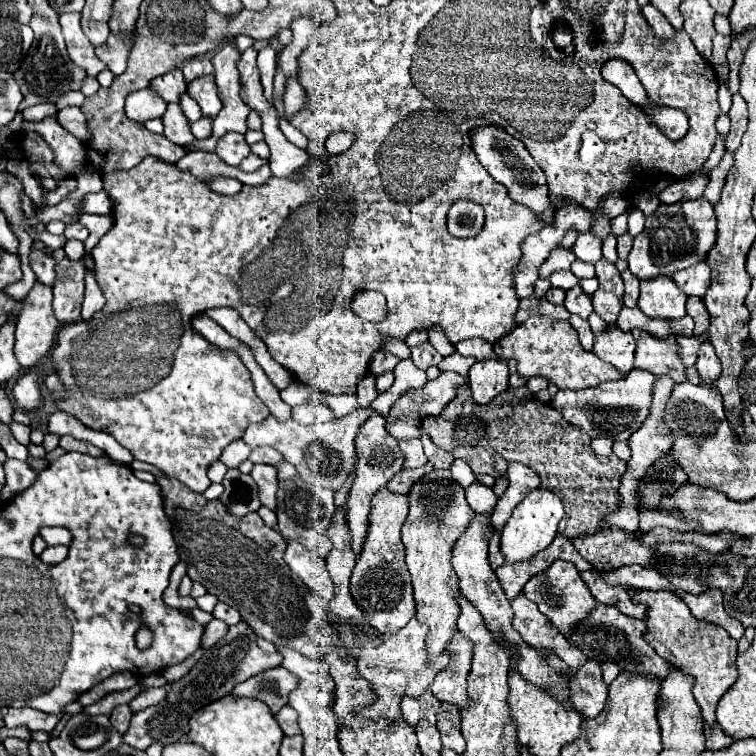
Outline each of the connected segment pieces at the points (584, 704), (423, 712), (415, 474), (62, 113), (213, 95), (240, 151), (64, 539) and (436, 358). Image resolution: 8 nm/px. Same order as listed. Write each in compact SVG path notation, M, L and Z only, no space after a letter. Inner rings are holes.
M588 661L570 679L570 701L586 717L598 717L606 707L608 685L602 681L600 663Z
M422 693L420 697L402 697L400 711L406 719L406 723L414 725L420 719L428 719L430 723L436 723L436 711L440 707L440 701L430 693Z
M426 463L426 465L418 467L418 469L402 469L402 471L400 471L398 475L394 475L394 479L388 483L388 489L390 489L392 493L408 493L410 487L412 487L412 483L416 483L418 479L422 479L422 475L430 473L432 469L434 469L432 463Z
M64 107L56 113L56 119L68 133L78 137L80 141L90 139L90 129L88 129L88 123L86 123L86 115L82 113L80 107Z
M204 75L204 77L194 79L188 85L188 95L196 99L196 103L202 109L202 115L206 117L216 117L218 111L222 109L222 103L216 91L216 83L214 83L214 75Z
M226 133L216 147L218 157L228 163L228 165L240 165L248 155L250 155L250 147L244 141L242 133Z
M42 527L40 537L42 537L42 539L44 539L48 545L58 545L58 543L68 545L68 543L70 543L70 533L66 531L66 535L58 535L58 529L56 529L56 527L52 527L52 529Z
M430 341L418 345L418 347L412 347L412 361L422 369L426 371L428 367L432 365L438 365L442 361L442 355L432 347Z

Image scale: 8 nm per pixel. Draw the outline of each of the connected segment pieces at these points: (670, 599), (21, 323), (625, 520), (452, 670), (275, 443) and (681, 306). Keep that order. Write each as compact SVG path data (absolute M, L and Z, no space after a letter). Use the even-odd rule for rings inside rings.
M632 589L634 603L646 603L646 639L656 649L662 659L670 665L680 667L686 675L696 679L694 697L702 709L702 719L706 725L716 723L716 705L722 699L724 691L728 691L736 679L736 639L732 639L722 627L696 619L686 603L666 591L648 591L648 589Z
M36 281L36 285L32 287L32 293L28 293L23 300L23 309L16 323L14 355L18 363L22 367L30 367L42 357L46 357L48 351L54 349L60 329L62 329L62 323L58 323L52 309L52 289Z
M660 375L656 377L656 383L654 383L654 399L652 399L652 405L650 405L650 415L646 419L646 425L642 425L636 433L633 433L629 438L630 449L632 449L632 457L627 463L626 473L622 475L622 483L620 483L620 495L622 495L622 503L624 503L624 509L616 511L616 515L608 517L604 523L610 527L610 525L618 525L622 529L628 529L628 531L634 531L638 529L638 517L636 517L636 505L638 505L638 487L642 483L642 479L654 469L656 461L660 461L668 449L672 447L672 437L670 437L670 431L668 427L662 423L662 417L664 417L664 405L666 405L666 399L670 397L672 393L672 387L674 387L674 381L666 375Z
M456 633L446 647L450 653L454 653L450 665L442 669L434 683L428 687L440 701L454 703L458 711L470 703L470 697L466 697L466 679L470 675L470 663L472 663L472 643L462 633Z
M356 409L356 411L348 413L346 417L340 417L340 419L322 423L322 425L300 425L292 419L280 423L270 415L262 423L250 425L244 431L242 441L250 447L258 447L258 445L274 447L276 451L280 451L284 455L284 459L288 463L292 463L294 467L300 467L298 473L306 483L320 485L320 487L326 487L326 489L338 493L338 491L342 491L344 483L348 481L348 477L356 465L354 437L358 433L358 427L370 417L370 413L372 413L372 409ZM310 447L312 447L312 469L308 469L308 465L306 465L306 455L308 455Z
M664 275L640 283L638 307L650 319L682 319L682 315L686 315L686 299L674 279Z

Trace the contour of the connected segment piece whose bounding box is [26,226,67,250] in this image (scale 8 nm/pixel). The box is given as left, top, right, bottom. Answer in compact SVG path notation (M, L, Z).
M28 226L26 231L32 237L32 239L42 241L51 250L63 248L67 242L67 239L63 234L56 236L48 233L47 231L44 231L44 233L36 233L32 226Z

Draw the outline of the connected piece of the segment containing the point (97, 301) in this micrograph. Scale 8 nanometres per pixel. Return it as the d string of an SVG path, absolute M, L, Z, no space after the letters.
M86 269L86 293L82 303L82 319L90 321L98 311L102 311L106 305L106 297L96 281L96 273L92 269Z

